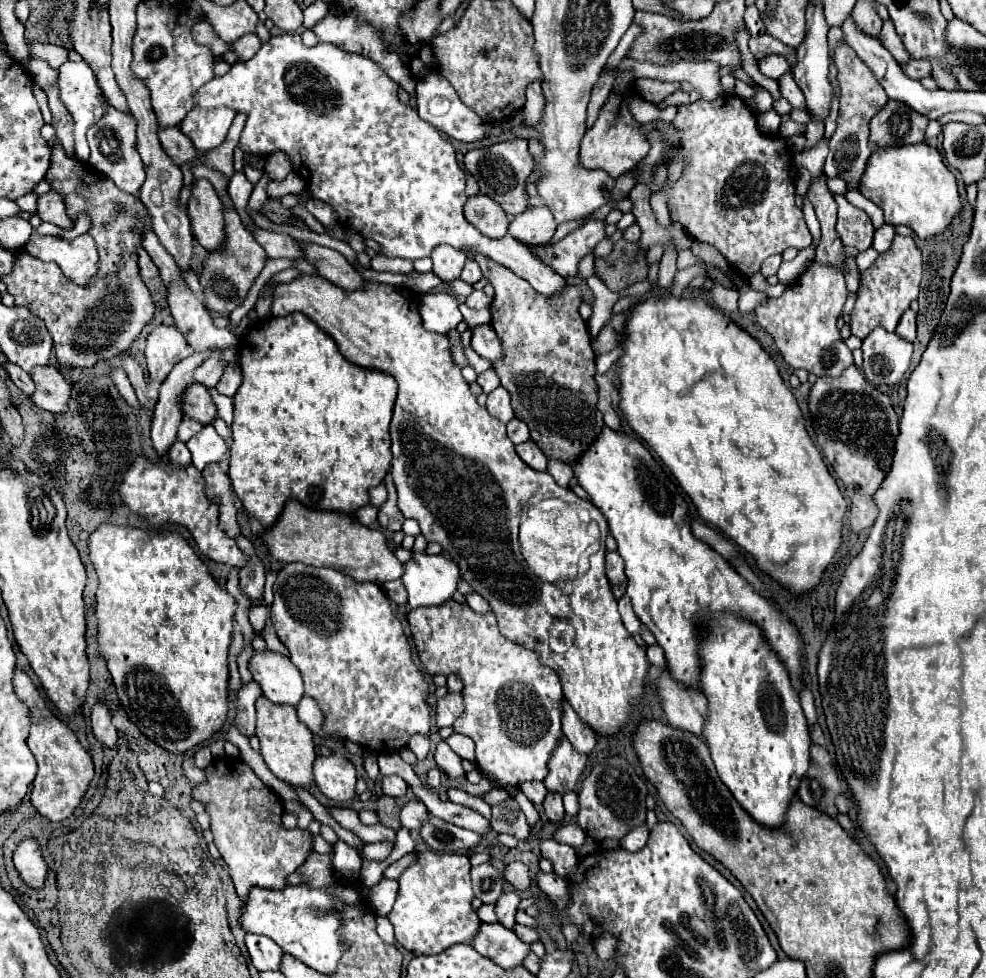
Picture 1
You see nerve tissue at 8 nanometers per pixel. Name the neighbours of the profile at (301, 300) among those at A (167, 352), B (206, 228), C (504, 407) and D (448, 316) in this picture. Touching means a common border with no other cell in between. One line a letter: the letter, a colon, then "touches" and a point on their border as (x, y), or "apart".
A: apart
B: apart
C: touches (493, 416)
D: touches (421, 321)

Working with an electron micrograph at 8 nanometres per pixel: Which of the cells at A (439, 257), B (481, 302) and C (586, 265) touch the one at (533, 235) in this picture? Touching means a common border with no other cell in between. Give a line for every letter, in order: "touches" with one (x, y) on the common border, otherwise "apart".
A: apart
B: apart
C: apart

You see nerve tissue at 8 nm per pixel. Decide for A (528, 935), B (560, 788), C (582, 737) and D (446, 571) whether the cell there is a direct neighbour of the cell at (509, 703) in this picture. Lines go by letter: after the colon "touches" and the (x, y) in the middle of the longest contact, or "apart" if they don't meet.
A: apart
B: touches (550, 757)
C: touches (561, 718)
D: touches (430, 605)

